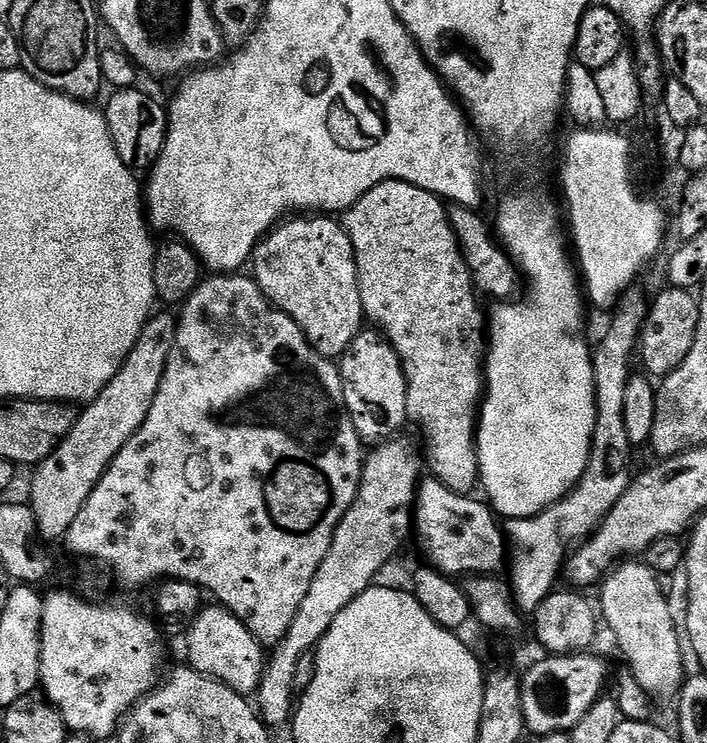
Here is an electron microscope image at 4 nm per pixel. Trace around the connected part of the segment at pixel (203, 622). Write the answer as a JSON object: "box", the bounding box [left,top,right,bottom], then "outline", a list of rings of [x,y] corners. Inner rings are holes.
{"box":[186,606,265,697],"outline":[[[223,606],[215,607],[205,607],[196,613],[192,627],[186,633],[187,663],[196,671],[201,672],[203,676],[221,680],[239,696],[251,697],[251,692],[253,695],[259,689],[260,680],[264,676],[265,649],[256,641],[254,634],[250,634],[250,630],[246,630],[246,626],[234,613],[229,612]]]}

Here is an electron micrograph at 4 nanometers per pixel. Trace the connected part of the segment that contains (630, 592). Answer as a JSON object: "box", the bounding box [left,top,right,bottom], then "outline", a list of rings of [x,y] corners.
{"box":[598,562,686,702],"outline":[[[643,562],[621,563],[613,568],[599,585],[598,612],[603,623],[604,620],[608,623],[608,628],[612,631],[612,636],[616,639],[616,644],[620,647],[625,662],[628,663],[627,671],[638,682],[638,686],[642,686],[642,690],[646,690],[648,695],[657,701],[669,700],[669,702],[672,702],[679,697],[680,688],[686,679],[686,671],[684,672],[686,648],[682,643],[681,629],[680,632],[676,629],[676,620],[672,617],[672,608],[668,605],[663,590],[660,589],[660,583],[662,583],[661,577],[653,572],[647,564]]]}

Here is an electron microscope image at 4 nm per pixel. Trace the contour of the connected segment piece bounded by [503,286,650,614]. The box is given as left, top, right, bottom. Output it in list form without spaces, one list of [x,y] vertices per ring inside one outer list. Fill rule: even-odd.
[[[633,286],[629,288],[628,291],[620,297],[614,311],[611,313],[611,316],[613,315],[612,321],[609,322],[608,329],[604,332],[604,341],[602,341],[598,346],[595,345],[592,353],[592,365],[594,366],[594,390],[596,391],[596,421],[594,422],[594,434],[592,435],[592,449],[588,455],[586,470],[582,474],[582,478],[573,486],[573,488],[570,489],[570,491],[568,491],[565,496],[558,501],[557,504],[552,504],[546,510],[542,510],[539,514],[537,514],[537,516],[527,516],[526,518],[518,518],[517,520],[508,520],[507,523],[503,525],[506,543],[510,549],[510,568],[512,564],[512,580],[510,579],[510,587],[512,589],[512,596],[516,599],[516,606],[520,609],[521,613],[535,613],[536,607],[552,592],[557,591],[558,584],[556,584],[556,579],[558,581],[561,579],[565,563],[570,553],[577,547],[577,545],[587,540],[588,537],[595,532],[596,527],[599,526],[599,524],[606,518],[606,514],[610,514],[610,510],[614,510],[614,506],[618,506],[618,498],[622,498],[622,494],[626,494],[626,490],[633,482],[634,471],[632,472],[632,452],[634,452],[634,445],[630,442],[630,437],[626,435],[626,422],[624,421],[624,395],[626,394],[626,382],[634,374],[632,360],[634,364],[634,357],[637,355],[638,345],[640,343],[640,331],[642,330],[642,326],[648,317],[649,303],[649,297],[647,295],[644,297],[644,292],[640,289],[640,286]]]

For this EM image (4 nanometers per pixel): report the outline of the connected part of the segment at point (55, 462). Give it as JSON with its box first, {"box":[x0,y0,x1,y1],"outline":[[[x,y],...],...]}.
{"box":[27,312,178,541],"outline":[[[159,312],[148,317],[146,326],[142,326],[142,334],[138,334],[138,342],[134,342],[134,350],[130,350],[130,354],[126,358],[126,362],[122,362],[118,374],[114,374],[114,378],[110,378],[108,385],[95,398],[83,405],[71,430],[53,450],[50,458],[35,465],[33,472],[36,473],[32,476],[32,489],[29,490],[27,499],[30,501],[32,514],[36,519],[36,530],[41,541],[63,541],[67,537],[70,526],[74,526],[74,518],[78,518],[82,506],[86,506],[86,498],[90,498],[94,486],[98,486],[98,482],[110,466],[110,462],[114,462],[114,458],[122,450],[122,446],[126,446],[126,442],[130,442],[130,438],[134,438],[134,434],[142,426],[146,414],[150,414],[150,406],[154,406],[158,386],[166,374],[166,362],[170,362],[170,350],[174,350],[178,323],[175,315]]]}

